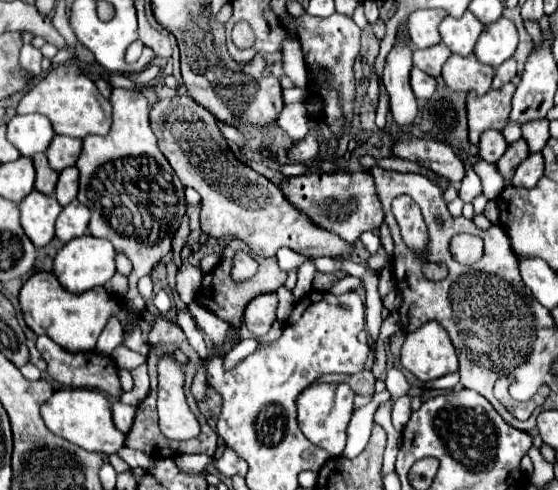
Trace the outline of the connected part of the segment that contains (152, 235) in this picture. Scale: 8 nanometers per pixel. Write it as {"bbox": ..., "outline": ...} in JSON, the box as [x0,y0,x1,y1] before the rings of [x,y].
{"bbox":[76,87,186,313],"outline":[[[138,87],[134,89],[114,89],[110,103],[114,107],[114,123],[108,135],[98,137],[98,135],[88,135],[84,139],[84,147],[80,153],[80,159],[76,167],[80,169],[80,191],[78,191],[78,201],[86,205],[92,213],[90,219],[90,233],[94,237],[108,239],[118,253],[124,253],[132,265],[134,271],[128,277],[130,281],[130,293],[126,295],[128,309],[142,313],[146,303],[140,297],[136,289],[136,281],[144,275],[148,275],[160,261],[166,257],[172,249],[172,237],[178,231],[178,225],[182,221],[186,201],[184,201],[184,185],[176,177],[174,169],[166,161],[166,157],[160,153],[156,145],[156,137],[150,129],[148,121],[148,101],[142,95]]]}

